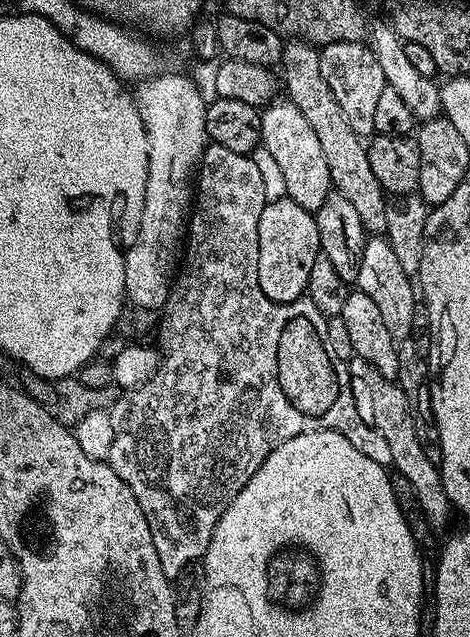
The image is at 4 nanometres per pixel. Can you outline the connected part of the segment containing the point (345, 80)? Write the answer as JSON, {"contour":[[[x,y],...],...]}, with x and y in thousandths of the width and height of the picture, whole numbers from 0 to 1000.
{"contour":[[[717,66],[698,69],[677,78],[681,88],[681,113],[698,138],[706,138],[706,151],[715,151],[715,163],[723,163],[723,176],[732,176],[732,188],[740,188],[749,207],[772,220],[798,209],[800,163],[817,146],[821,127],[809,107],[809,94],[800,94],[796,80],[770,66]]]}

